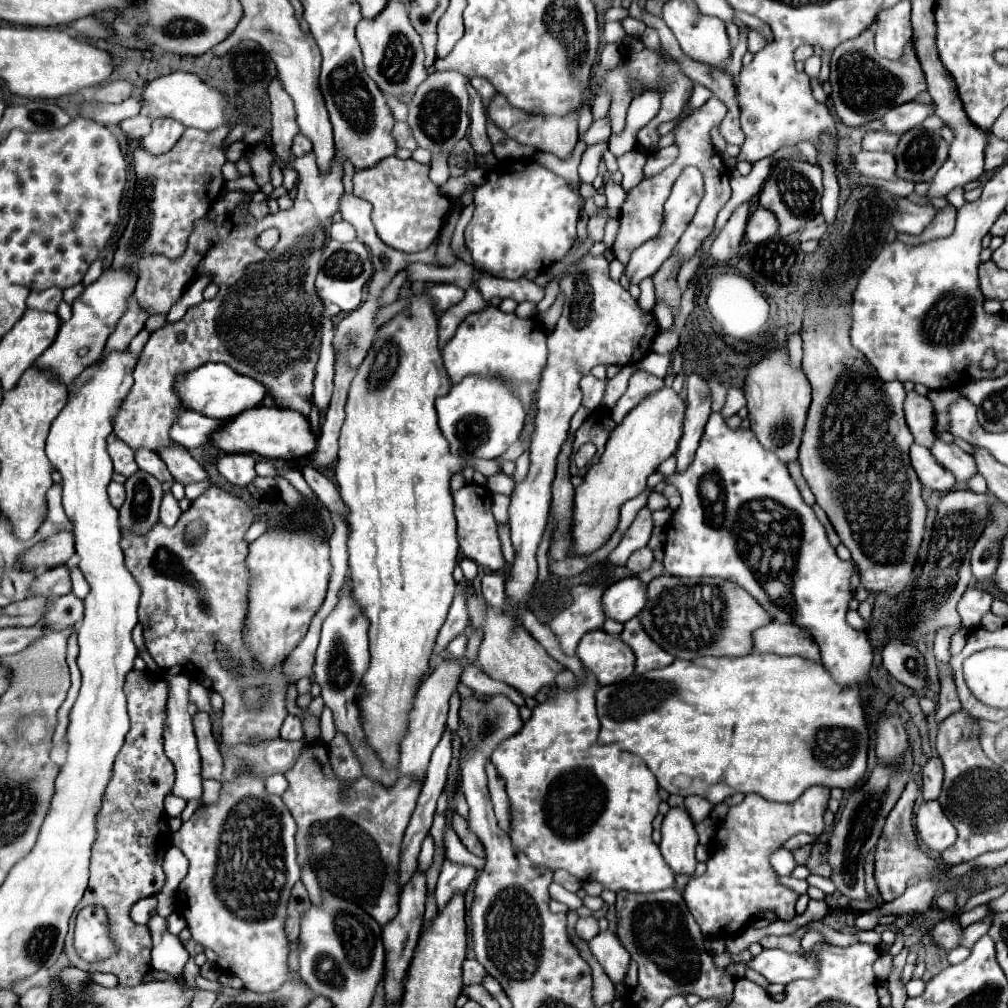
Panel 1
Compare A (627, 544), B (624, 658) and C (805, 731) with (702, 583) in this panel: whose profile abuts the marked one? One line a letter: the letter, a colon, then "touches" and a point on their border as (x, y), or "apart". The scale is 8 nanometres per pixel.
A: apart
B: apart
C: touches (713, 656)

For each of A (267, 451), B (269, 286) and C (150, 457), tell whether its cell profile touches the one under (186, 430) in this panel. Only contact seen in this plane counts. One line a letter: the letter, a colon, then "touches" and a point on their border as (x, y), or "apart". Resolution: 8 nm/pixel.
A: touches (217, 432)
B: touches (172, 425)
C: apart

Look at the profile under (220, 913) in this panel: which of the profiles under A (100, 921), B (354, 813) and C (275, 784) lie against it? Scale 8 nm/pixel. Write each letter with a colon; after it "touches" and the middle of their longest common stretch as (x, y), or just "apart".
A: apart
B: touches (295, 829)
C: touches (270, 792)

